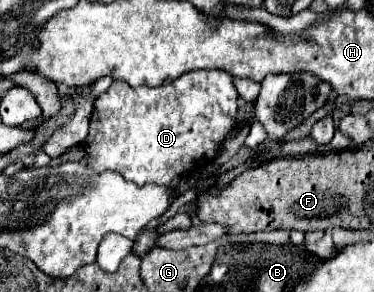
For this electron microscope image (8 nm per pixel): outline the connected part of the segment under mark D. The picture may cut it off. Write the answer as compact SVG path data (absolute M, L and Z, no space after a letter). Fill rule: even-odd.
M196 70L176 80L174 96L162 94L162 88L132 88L114 80L94 102L90 132L82 142L86 166L98 174L112 170L138 186L170 186L176 176L212 164L228 136L240 130L232 80L222 70Z

